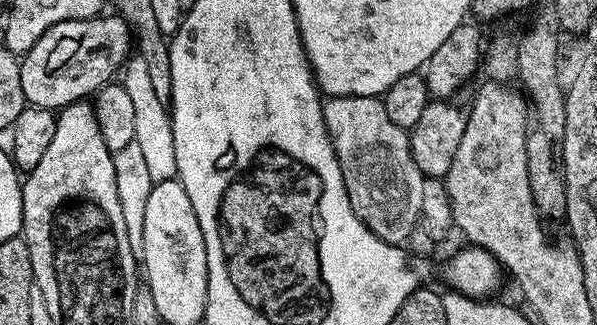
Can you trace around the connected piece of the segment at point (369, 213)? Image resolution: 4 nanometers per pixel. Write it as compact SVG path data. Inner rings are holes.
M332 96L323 99L322 113L330 141L336 150L336 158L340 162L340 174L344 174L348 200L352 202L360 222L364 222L364 226L368 226L376 238L389 244L405 245L413 228L423 219L422 203L426 200L428 184L420 166L416 166L416 158L412 158L407 129L396 126L396 122L388 118L388 110L384 110L382 100L376 96Z

